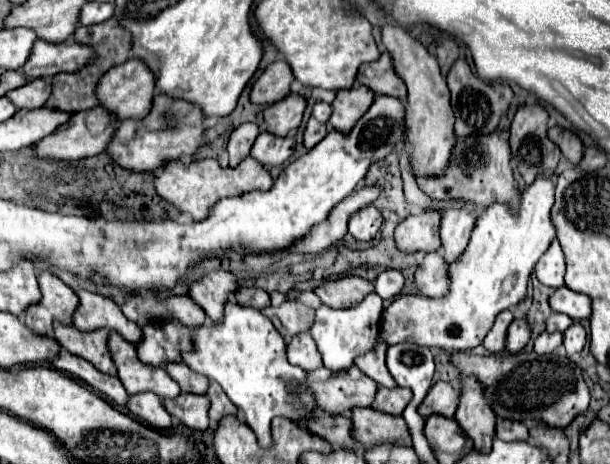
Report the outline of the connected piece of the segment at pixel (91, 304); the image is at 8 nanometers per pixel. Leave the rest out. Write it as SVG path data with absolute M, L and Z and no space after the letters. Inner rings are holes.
M76 290L76 294L80 298L80 306L74 312L72 324L78 330L92 332L92 330L108 328L118 332L122 338L126 338L132 344L138 344L142 340L142 328L130 322L114 300L88 290Z

